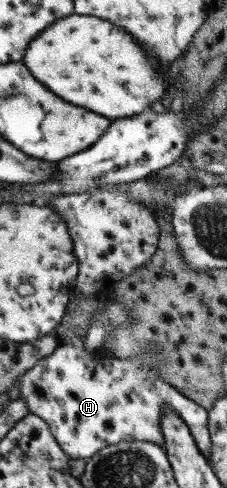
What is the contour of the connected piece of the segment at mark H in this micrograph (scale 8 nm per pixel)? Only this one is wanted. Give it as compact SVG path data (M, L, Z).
M150 342L144 344L142 348L145 348L145 350L140 357L122 359L105 357L100 359L100 362L94 362L94 359L88 357L81 347L59 344L49 356L46 356L43 360L38 360L38 363L34 364L32 369L21 375L18 379L20 382L18 396L20 396L20 400L26 402L29 413L38 416L47 425L50 434L54 436L54 440L69 459L83 458L87 460L102 448L122 441L146 440L146 442L150 441L162 448L164 437L162 437L162 431L160 431L161 415L164 406L168 406L167 408L171 409L188 428L196 448L200 450L204 460L210 465L207 411L157 378L155 368L157 368L157 364L161 364L160 344Z

